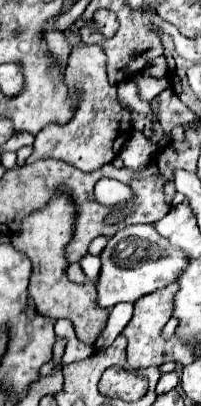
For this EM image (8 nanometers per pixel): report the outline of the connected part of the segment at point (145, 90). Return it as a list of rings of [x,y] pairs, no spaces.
[[[147,71],[139,73],[139,77],[133,77],[133,79],[137,81],[137,85],[139,85],[139,95],[141,95],[145,101],[151,101],[151,99],[157,97],[161,91],[165,91],[165,89],[171,87],[171,83],[167,81],[167,77],[155,79],[155,77],[151,77]]]

